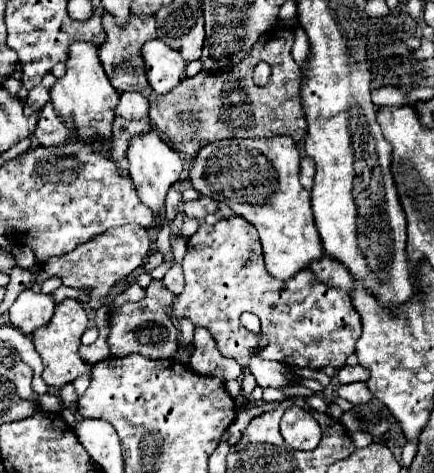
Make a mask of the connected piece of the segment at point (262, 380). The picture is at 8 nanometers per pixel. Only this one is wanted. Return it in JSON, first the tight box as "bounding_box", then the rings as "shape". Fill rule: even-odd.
{"bounding_box":[249,354,297,388],"shape":[[[257,354],[251,358],[249,370],[261,388],[285,388],[297,382],[295,378],[291,378],[291,370],[287,364],[263,360]]]}

